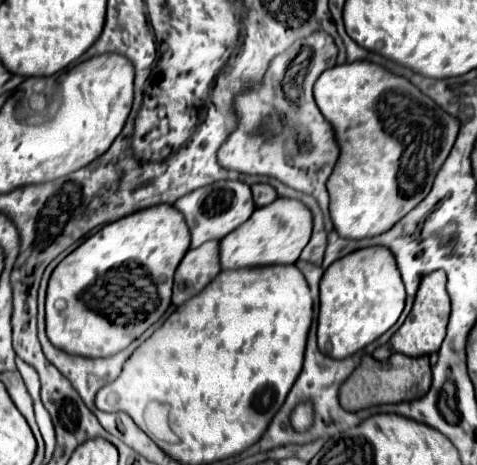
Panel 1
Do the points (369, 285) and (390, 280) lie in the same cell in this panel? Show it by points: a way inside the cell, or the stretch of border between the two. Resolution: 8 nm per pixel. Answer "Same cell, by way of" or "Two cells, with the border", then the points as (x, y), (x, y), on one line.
Same cell, by way of (380, 280)

